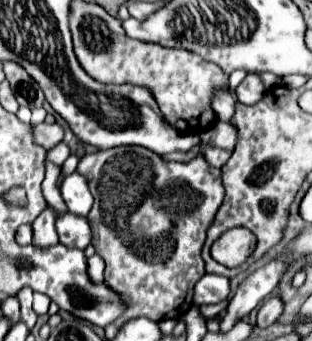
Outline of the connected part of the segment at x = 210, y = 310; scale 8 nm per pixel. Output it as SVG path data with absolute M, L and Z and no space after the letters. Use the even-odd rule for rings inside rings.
M228 300L218 302L218 304L206 304L206 306L198 306L198 310L200 310L200 314L202 314L202 316L206 316L206 318L214 318L214 316L218 316L222 310L226 310L226 306L228 306Z

